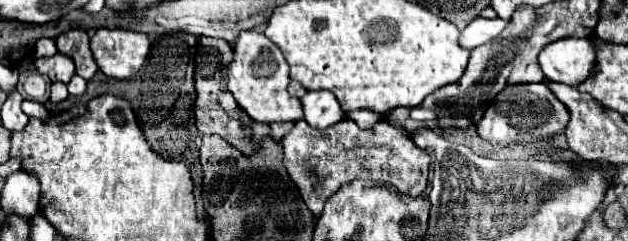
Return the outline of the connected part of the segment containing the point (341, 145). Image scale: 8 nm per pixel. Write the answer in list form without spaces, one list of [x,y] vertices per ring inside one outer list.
[[[345,118],[337,126],[329,126],[329,130],[313,130],[305,120],[299,120],[281,142],[285,152],[283,164],[315,216],[323,212],[323,204],[339,186],[357,178],[381,180],[409,196],[421,196],[427,188],[429,152],[417,148],[405,130],[387,122],[375,124],[373,130],[361,130],[353,120]]]

